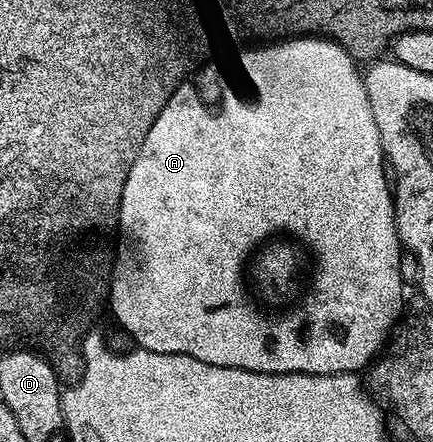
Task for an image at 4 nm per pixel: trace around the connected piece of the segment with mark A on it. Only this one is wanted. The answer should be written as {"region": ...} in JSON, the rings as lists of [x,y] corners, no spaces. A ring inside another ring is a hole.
{"region":[[[288,36],[280,45],[272,49],[256,50],[247,53],[242,58],[242,72],[238,76],[234,89],[227,93],[226,100],[223,104],[223,110],[216,113],[209,113],[200,108],[199,103],[193,100],[189,93],[184,90],[181,95],[177,95],[174,103],[171,103],[168,112],[171,117],[178,116],[179,107],[184,105],[186,108],[183,113],[183,121],[179,130],[175,134],[167,135],[159,134],[158,126],[149,127],[149,135],[145,135],[145,143],[139,146],[139,154],[133,163],[133,167],[129,171],[129,179],[125,183],[125,191],[121,199],[121,207],[119,208],[119,228],[121,234],[121,248],[117,253],[117,260],[113,265],[113,276],[111,278],[111,287],[109,290],[110,308],[115,308],[115,317],[119,320],[119,325],[135,340],[134,344],[141,349],[149,351],[157,351],[158,353],[188,353],[190,357],[201,359],[210,365],[217,367],[233,367],[234,369],[244,369],[245,371],[253,371],[254,373],[308,373],[309,375],[337,375],[338,373],[354,373],[358,374],[359,369],[366,370],[380,356],[381,350],[384,348],[385,342],[392,336],[393,330],[396,328],[397,322],[400,320],[403,309],[403,257],[401,252],[401,242],[399,240],[399,232],[395,226],[395,199],[393,196],[392,186],[389,184],[389,173],[385,168],[385,158],[383,156],[383,144],[381,143],[381,135],[377,131],[377,119],[373,119],[373,107],[369,101],[367,94],[367,82],[364,74],[359,73],[360,66],[354,57],[347,50],[341,51],[335,48],[335,45],[323,44],[323,41],[297,41],[292,36]],[[284,229],[287,233],[292,233],[299,241],[304,241],[309,248],[315,252],[315,274],[311,277],[311,302],[308,305],[299,305],[292,313],[283,313],[280,317],[270,317],[267,313],[255,309],[251,312],[245,309],[251,309],[260,301],[267,309],[279,309],[282,305],[287,305],[295,297],[295,292],[299,289],[299,249],[291,241],[271,241],[259,254],[255,257],[255,262],[251,265],[251,289],[245,282],[241,281],[243,277],[243,264],[251,257],[251,252],[262,243],[266,237],[271,237],[274,233],[279,233]]]}

